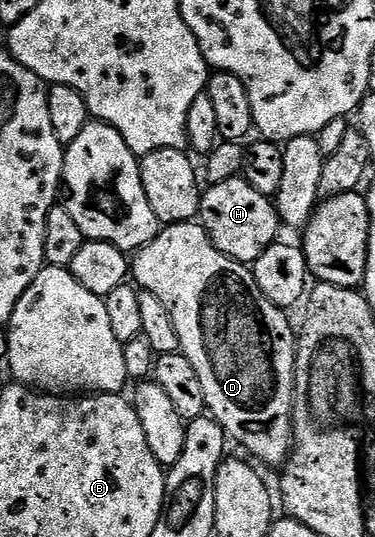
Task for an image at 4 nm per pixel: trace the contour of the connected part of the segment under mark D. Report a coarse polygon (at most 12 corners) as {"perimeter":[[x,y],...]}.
{"perimeter":[[202,225],[131,277],[179,331],[208,416],[265,465],[291,452],[297,337]]}

